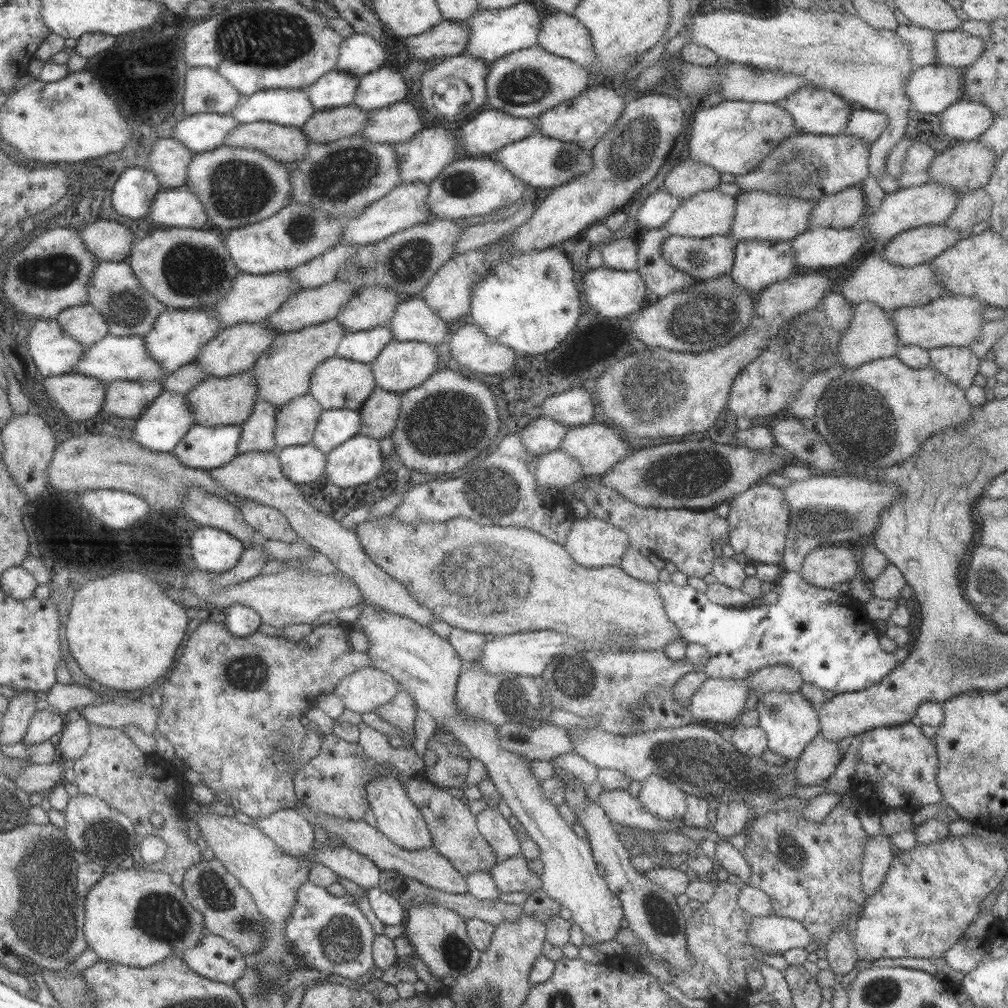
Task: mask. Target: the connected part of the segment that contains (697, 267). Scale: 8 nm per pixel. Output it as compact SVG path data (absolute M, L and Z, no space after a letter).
M669 235L661 243L663 260L682 270L695 280L703 280L727 274L732 269L736 242L729 236L713 235L705 238Z

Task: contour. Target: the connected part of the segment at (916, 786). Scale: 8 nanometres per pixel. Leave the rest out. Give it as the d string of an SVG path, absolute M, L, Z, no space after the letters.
M910 722L880 727L862 734L861 743L856 746L856 771L853 789L862 793L863 780L889 809L905 808L905 804L935 804L942 802L942 794L936 783L939 759L936 746L925 738L920 728Z

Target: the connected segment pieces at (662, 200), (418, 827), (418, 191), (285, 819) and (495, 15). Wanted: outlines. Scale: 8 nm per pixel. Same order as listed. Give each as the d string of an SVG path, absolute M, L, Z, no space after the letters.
M667 191L651 193L637 210L636 219L639 226L645 226L648 229L663 227L682 201L682 199L669 194Z
M374 774L366 786L368 806L375 818L375 828L395 846L413 852L432 847L431 835L418 808L409 800L402 784L388 774Z
M411 182L407 184L399 184L390 190L385 196L379 198L375 202L367 205L366 209L358 216L350 220L341 233L340 242L352 245L364 245L380 242L384 238L401 232L406 228L415 226L415 224L424 223L430 218L426 198L428 195L427 184L419 182Z
M281 809L267 818L254 819L253 826L265 833L284 853L303 857L313 844L313 828L295 809Z
M522 1L509 8L479 8L466 20L470 33L464 53L492 63L510 52L537 46L538 32L543 19L539 10Z

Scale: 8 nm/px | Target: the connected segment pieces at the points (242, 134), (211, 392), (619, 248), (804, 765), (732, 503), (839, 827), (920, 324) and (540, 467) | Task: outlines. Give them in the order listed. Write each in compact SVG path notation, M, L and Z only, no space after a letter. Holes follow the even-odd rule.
M257 121L249 124L237 124L233 131L227 135L221 146L233 146L233 148L253 148L257 152L273 157L281 162L296 162L307 153L307 145L310 142L301 134L300 127L281 126L268 121Z
M245 371L239 374L211 377L201 381L196 388L187 392L184 397L197 425L240 425L249 418L256 402L256 382L254 376Z
M632 237L614 239L598 249L605 267L618 271L636 270L638 245Z
M818 733L798 754L794 768L798 783L801 785L819 785L834 773L840 761L839 744L825 740Z
M757 482L728 501L728 544L735 553L744 554L752 563L779 564L789 526L789 503L784 492L771 484Z
M848 808L831 809L821 822L809 822L795 810L769 810L753 818L746 844L742 848L742 857L751 868L746 884L762 890L769 897L773 915L799 922L814 942L824 946L832 932L840 924L847 923L852 908L863 907L868 899L860 885L863 847L868 838L858 816ZM763 852L773 856L773 864L761 857Z
M949 294L937 297L921 306L895 309L891 311L891 318L898 344L912 344L926 349L942 346L964 346L967 348L979 336L979 329L984 323L982 312L986 307L986 304L979 299L967 295Z
M557 449L539 455L536 459L535 476L538 485L560 490L583 478L585 474L575 459Z

